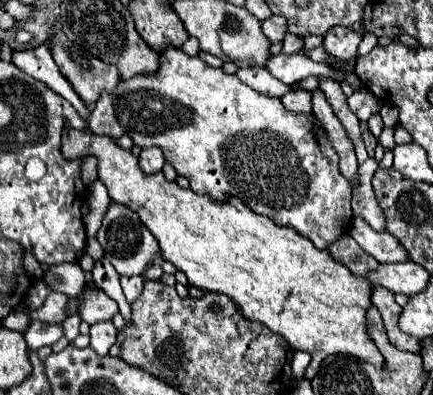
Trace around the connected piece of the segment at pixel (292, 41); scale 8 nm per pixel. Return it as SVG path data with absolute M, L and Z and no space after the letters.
M287 32L282 43L282 53L293 54L294 52L299 52L301 49L303 49L304 39L299 36L296 36L295 34Z

